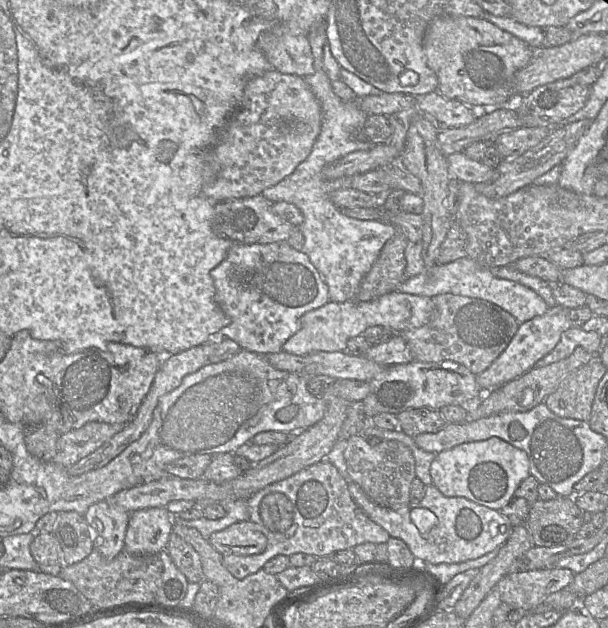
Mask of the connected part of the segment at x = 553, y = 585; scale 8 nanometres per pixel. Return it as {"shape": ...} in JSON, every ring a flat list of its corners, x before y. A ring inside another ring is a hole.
{"shape":[[547,568,508,573,496,585,501,601,530,611,551,594,569,588,575,573,565,568]]}

